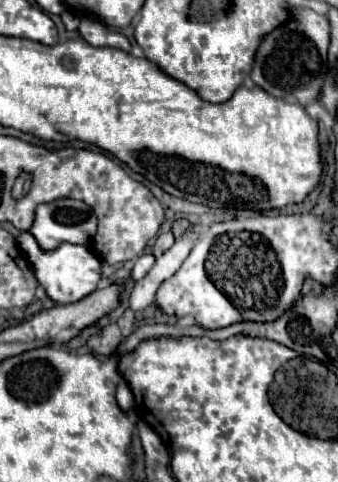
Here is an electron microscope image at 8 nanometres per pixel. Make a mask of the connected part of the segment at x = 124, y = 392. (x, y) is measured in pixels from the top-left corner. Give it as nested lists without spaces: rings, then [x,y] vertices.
[[[120,382],[120,384],[118,384],[118,392],[116,392],[116,400],[118,400],[118,406],[120,406],[124,412],[130,410],[130,398],[132,398],[132,392],[130,392],[128,384],[126,384],[126,382]]]

